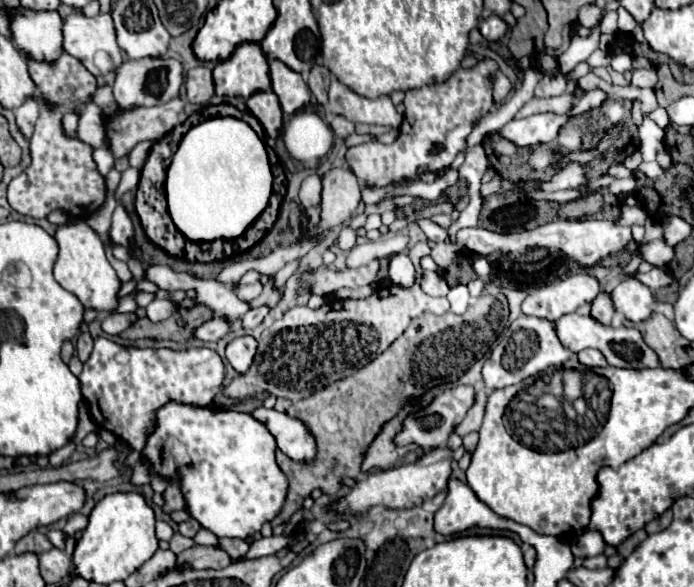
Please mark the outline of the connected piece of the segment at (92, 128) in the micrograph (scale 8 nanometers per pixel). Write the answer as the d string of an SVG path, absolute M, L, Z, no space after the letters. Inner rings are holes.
M90 101L82 109L78 109L78 115L78 139L92 145L94 149L108 147L108 143L104 143L104 113L100 111L100 107L94 101Z

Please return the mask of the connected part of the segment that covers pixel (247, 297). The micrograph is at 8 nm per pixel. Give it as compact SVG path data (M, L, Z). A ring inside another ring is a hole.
M256 281L256 283L252 283L252 285L240 285L240 287L236 289L238 299L240 299L240 301L246 301L246 303L250 303L252 299L256 299L260 293L262 293L262 283L260 283L260 281Z

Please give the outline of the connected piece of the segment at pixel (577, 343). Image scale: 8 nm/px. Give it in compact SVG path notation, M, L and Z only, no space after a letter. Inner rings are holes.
M568 313L556 321L556 333L564 347L570 351L578 353L586 347L598 349L604 353L608 365L618 367L618 369L656 369L660 367L658 355L644 343L642 335L634 327L606 327L600 321L592 319L592 315L578 315L578 313Z

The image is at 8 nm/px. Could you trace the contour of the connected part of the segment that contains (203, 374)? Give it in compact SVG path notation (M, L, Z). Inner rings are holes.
M98 337L78 379L92 421L114 433L130 449L142 451L148 435L156 429L156 411L164 407L164 403L176 401L194 407L214 407L224 377L226 369L222 357L208 347L192 347L186 351L136 349Z

